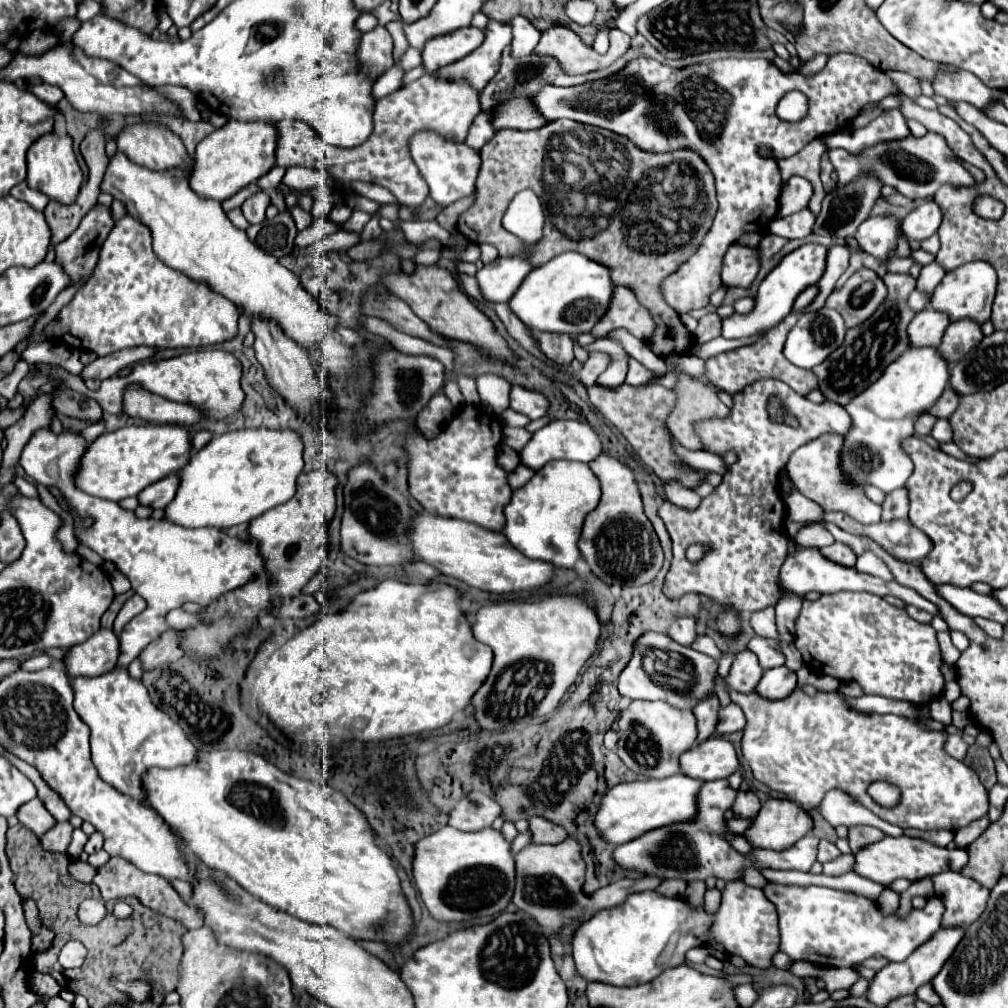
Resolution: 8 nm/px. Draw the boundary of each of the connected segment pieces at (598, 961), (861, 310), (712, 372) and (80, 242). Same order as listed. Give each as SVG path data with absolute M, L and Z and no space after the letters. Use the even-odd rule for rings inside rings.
M728 881L722 891L722 903L716 913L706 913L704 907L690 907L683 898L662 897L656 891L632 893L622 905L602 909L588 921L584 921L572 937L572 955L576 961L578 973L588 981L602 981L610 985L638 985L648 983L670 967L686 963L684 955L688 949L706 947L716 941L726 953L742 957L748 965L758 969L772 967L774 953L780 951L780 933L778 933L778 915L776 907L766 899L764 891L750 887L742 881Z
M858 269L840 289L834 289L826 307L838 309L846 327L864 323L876 307L886 299L886 285L872 269Z
M788 315L776 327L766 331L764 337L758 343L748 345L748 347L740 347L740 349L734 349L734 351L726 351L726 353L720 353L720 355L706 359L706 371L700 377L696 377L696 381L708 385L714 391L724 391L724 393L736 395L746 385L750 385L758 379L780 379L786 385L790 385L798 395L806 397L810 391L818 389L816 375L810 369L800 369L800 367L792 365L782 353L784 341L786 341L790 329L796 325L796 321L798 321L798 315Z
M94 205L84 215L78 229L68 239L64 239L54 247L56 251L54 261L70 277L70 285L82 285L88 281L98 263L100 247L112 227L114 219L110 207Z

